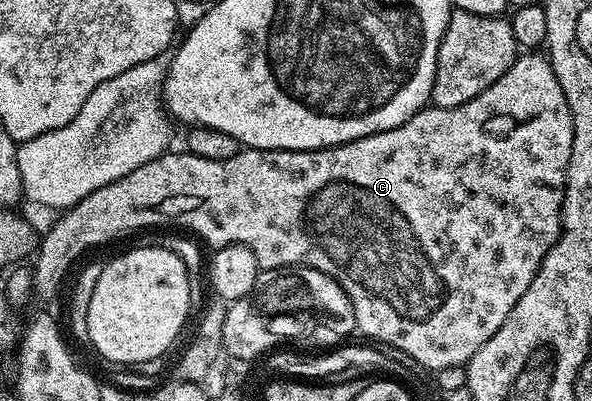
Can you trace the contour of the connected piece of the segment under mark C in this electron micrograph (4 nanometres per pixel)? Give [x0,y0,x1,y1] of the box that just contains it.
[33,51,572,371]

